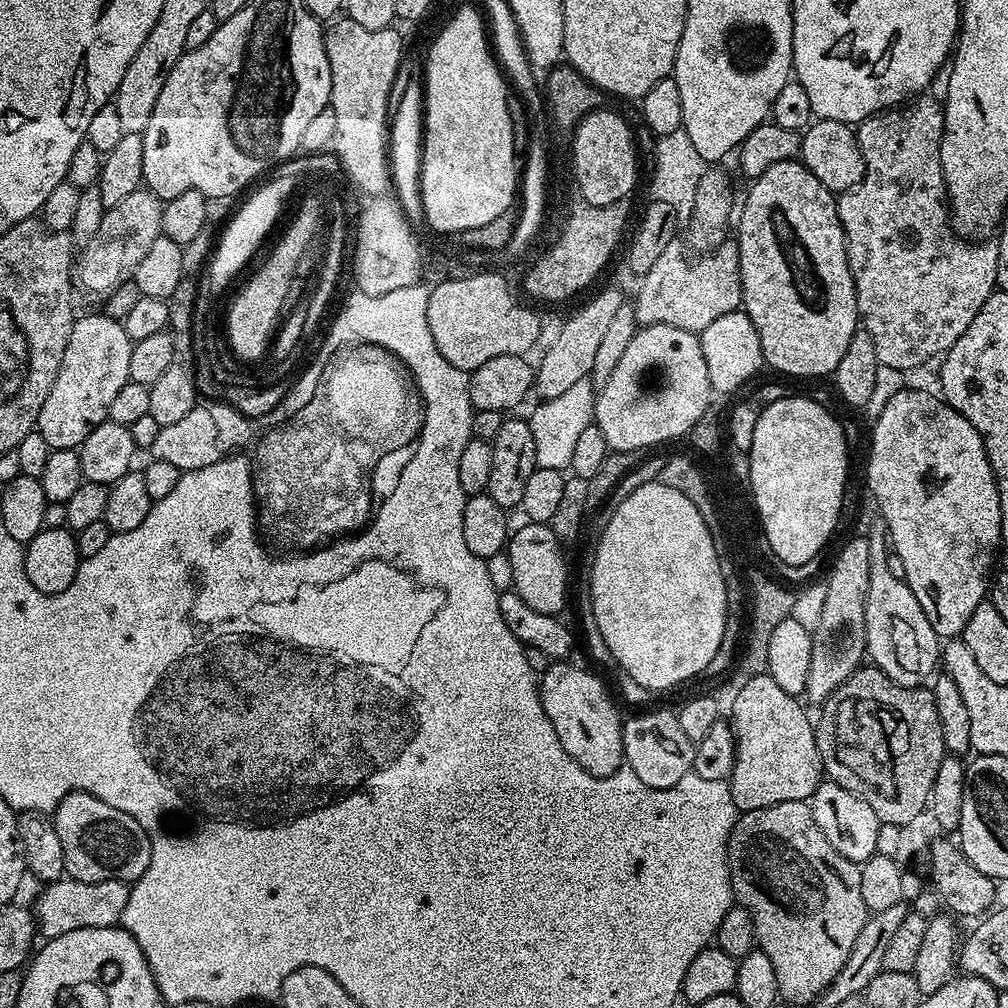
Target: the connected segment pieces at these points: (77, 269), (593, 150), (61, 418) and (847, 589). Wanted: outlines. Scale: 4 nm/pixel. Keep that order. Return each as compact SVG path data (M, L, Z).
M143 186L107 209L102 218L102 226L98 226L98 234L94 234L94 238L90 238L90 242L79 249L74 264L74 276L78 284L80 280L86 291L104 298L109 292L118 290L118 286L133 279L138 270L138 262L142 262L154 238L162 234L160 227L163 209L161 200Z
M597 110L584 117L574 129L574 137L570 146L576 149L576 164L578 165L578 179L584 184L584 196L596 204L615 202L616 196L626 194L631 197L636 188L636 144L632 141L632 132L628 124L616 112Z
M103 314L77 315L73 319L70 342L66 342L66 350L62 354L62 366L36 419L35 431L46 438L51 448L79 449L86 434L108 419L110 401L129 382L133 343L119 320Z
M860 535L841 546L826 577L826 603L822 605L822 618L818 618L816 627L812 629L810 674L806 674L804 686L804 696L809 705L823 705L828 697L836 693L838 686L842 686L846 678L861 667L865 659L864 603L869 582L870 550L867 539Z

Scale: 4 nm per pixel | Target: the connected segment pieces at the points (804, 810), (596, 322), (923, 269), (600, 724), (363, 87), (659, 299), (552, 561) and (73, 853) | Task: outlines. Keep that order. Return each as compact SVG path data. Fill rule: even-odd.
M807 800L778 802L762 810L737 815L728 839L728 877L735 903L752 915L756 948L770 958L778 977L779 999L788 1004L815 1005L816 999L838 978L838 970L846 966L850 950L870 915L862 902L860 865L842 858L834 846L818 830L812 805Z
M604 288L593 300L588 300L560 329L552 340L552 345L544 352L544 357L534 368L534 392L541 401L558 398L566 393L570 386L589 379L594 354L601 344L605 331L609 328L613 315L618 308L626 303L623 296L616 288Z
M921 94L905 103L903 106L889 108L886 112L877 112L875 116L867 116L863 122L855 129L856 141L864 155L864 177L862 182L858 182L858 186L854 186L850 190L839 193L836 201L836 209L838 210L838 218L842 222L842 230L846 238L846 258L850 266L850 274L854 278L854 290L858 298L858 314L860 315L860 324L870 334L870 339L874 341L874 354L878 354L878 362L886 366L894 366L894 370L902 370L904 373L911 373L911 368L916 368L919 364L924 364L927 360L935 361L937 358L943 357L950 346L954 346L954 342L958 342L958 338L962 338L962 334L966 334L966 326L970 326L970 322L974 322L974 314L978 314L978 310L982 310L982 302L986 302L986 298L990 298L990 294L997 291L996 271L998 270L998 246L996 240L992 238L984 238L979 242L965 242L961 237L957 236L950 219L950 201L948 199L948 187L944 185L944 171L942 170L942 138L944 137L944 109L939 99L928 96L932 94Z
M552 662L539 677L542 710L562 742L562 750L595 776L609 776L624 764L624 726L608 688L592 672L572 662Z
M347 18L333 19L324 28L332 79L330 107L334 110L336 131L332 148L348 184L353 189L368 192L369 197L387 193L390 188L388 99L395 75L406 56L404 40L394 29L389 26L382 30L366 30L366 26L358 26L358 22Z
M725 238L711 251L697 255L697 260L688 260L680 243L679 239L672 240L654 261L653 268L639 277L634 314L640 326L678 326L678 330L698 334L706 330L710 322L722 318L722 314L730 314L741 307L738 246L735 239Z
M524 522L520 529L508 537L506 551L510 566L514 570L512 588L538 614L550 614L556 617L568 601L568 564L564 561L564 549L549 525Z
M70 792L60 800L54 813L67 879L78 882L122 880L134 882L150 866L148 835L130 814L114 810L106 802L85 792Z

